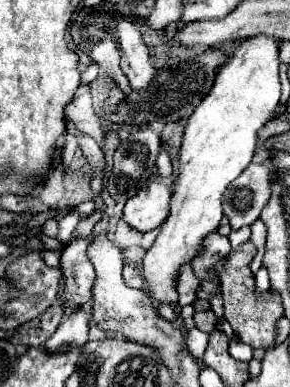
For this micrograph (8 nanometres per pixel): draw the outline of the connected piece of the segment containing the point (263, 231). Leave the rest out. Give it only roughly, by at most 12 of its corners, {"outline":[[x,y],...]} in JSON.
{"outline":[[259,218],[251,224],[251,242],[257,248],[251,270],[257,272],[265,254],[267,228]]}

